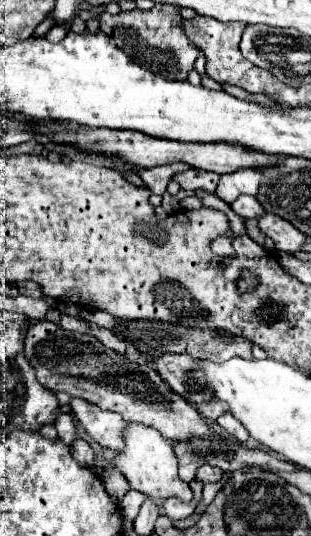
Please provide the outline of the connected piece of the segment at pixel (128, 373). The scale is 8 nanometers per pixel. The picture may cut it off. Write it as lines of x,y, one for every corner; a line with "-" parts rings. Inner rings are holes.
40,320
40,322
32,324
28,334
26,334
24,356
32,364
32,368
36,370
36,378
44,388
50,388
54,392
66,392
72,398
88,400
88,402
100,406
102,410
118,412
118,414
124,416
126,422
138,422
138,424
156,428
168,440
188,440
192,436
202,438
202,436
212,436
214,434
214,428
210,428
204,422
204,418
198,414
198,410
194,406
190,406
190,402
186,402
182,396
168,390
168,384
164,380
160,380
160,376
156,374
156,370
150,364
146,364
146,362
134,364
134,362
126,360
124,356
118,356
114,350
106,348
94,336
80,334
80,332
68,332
54,322

